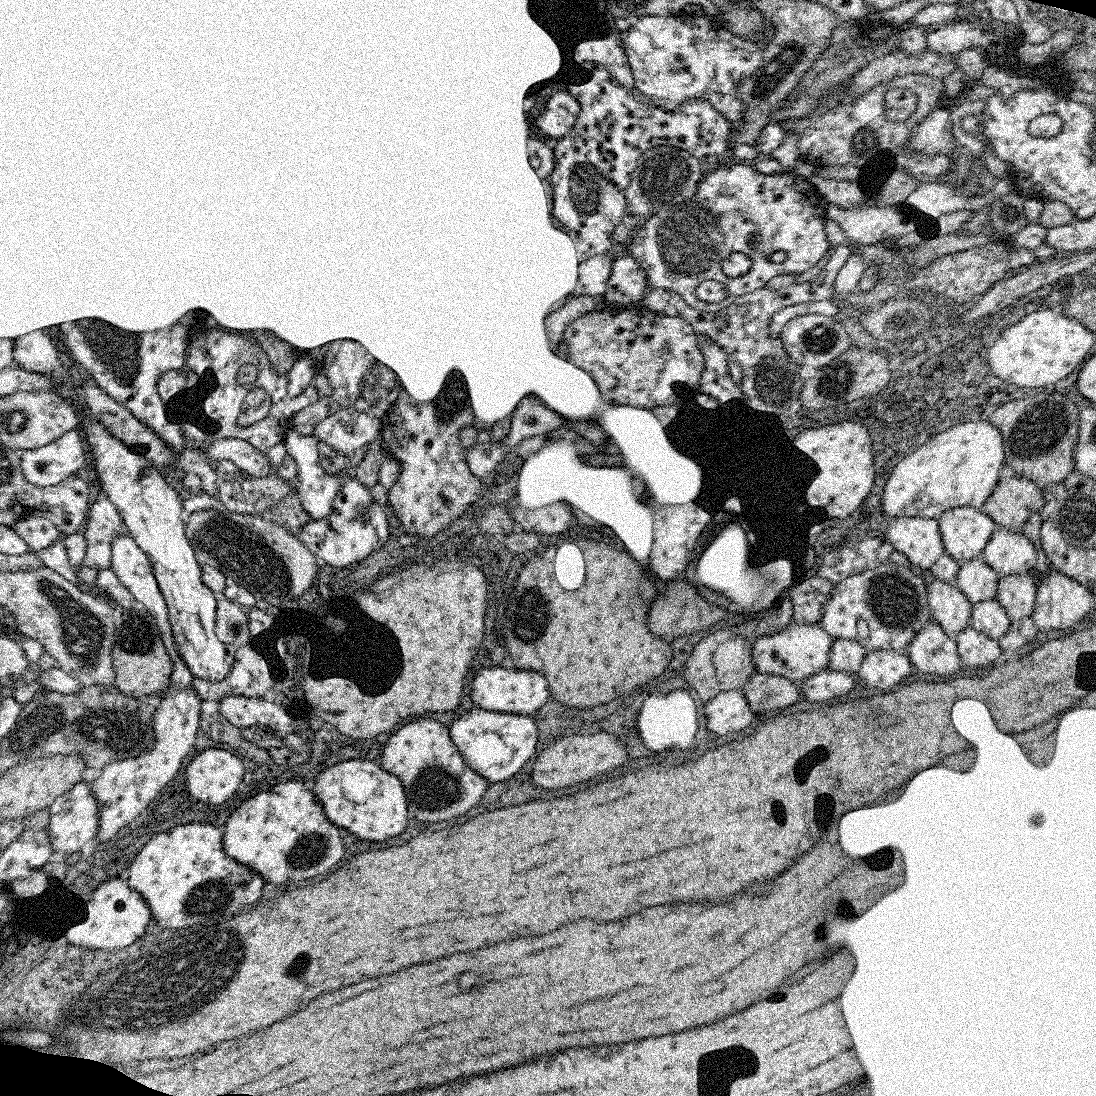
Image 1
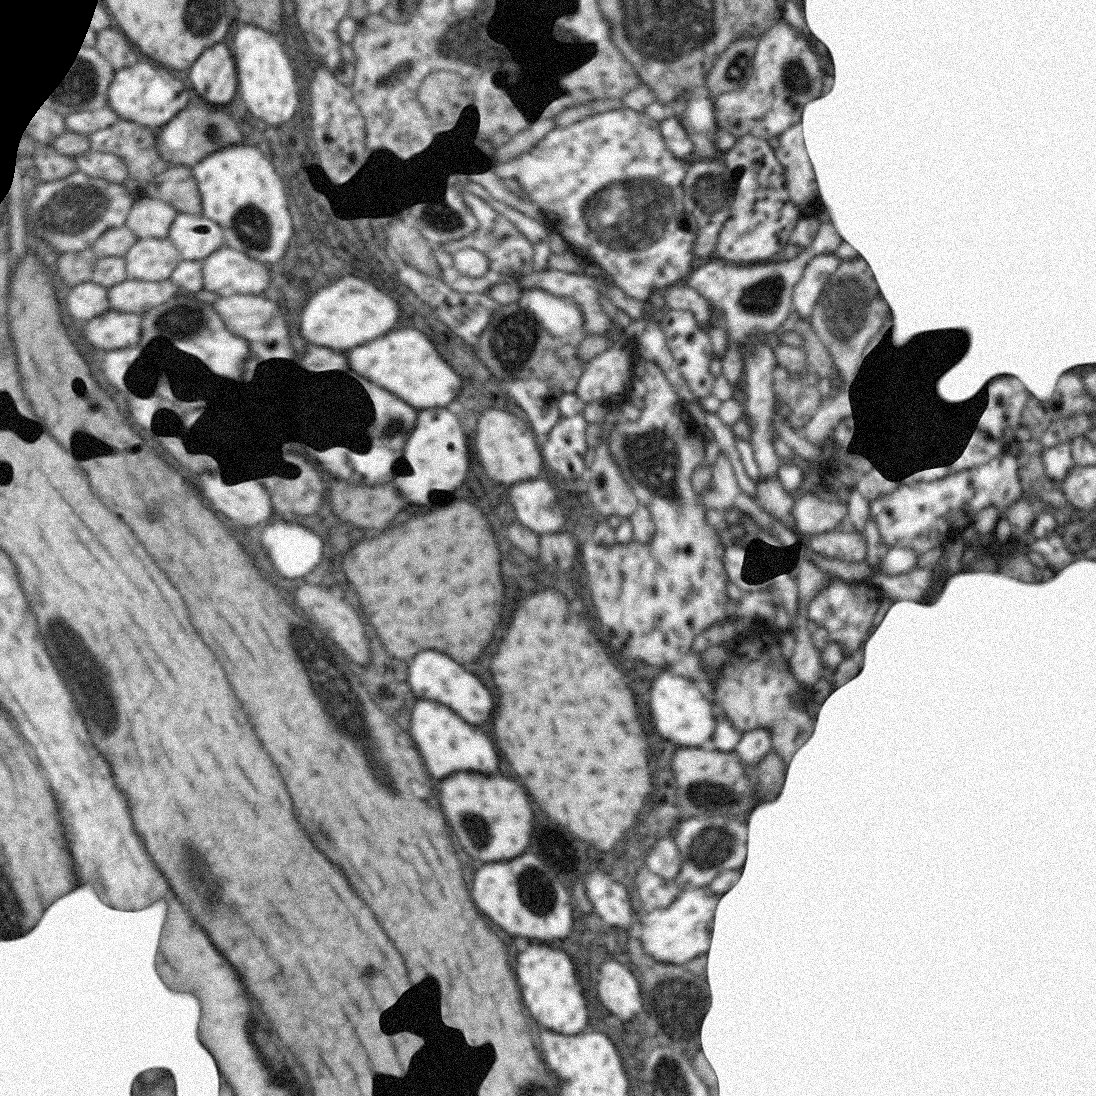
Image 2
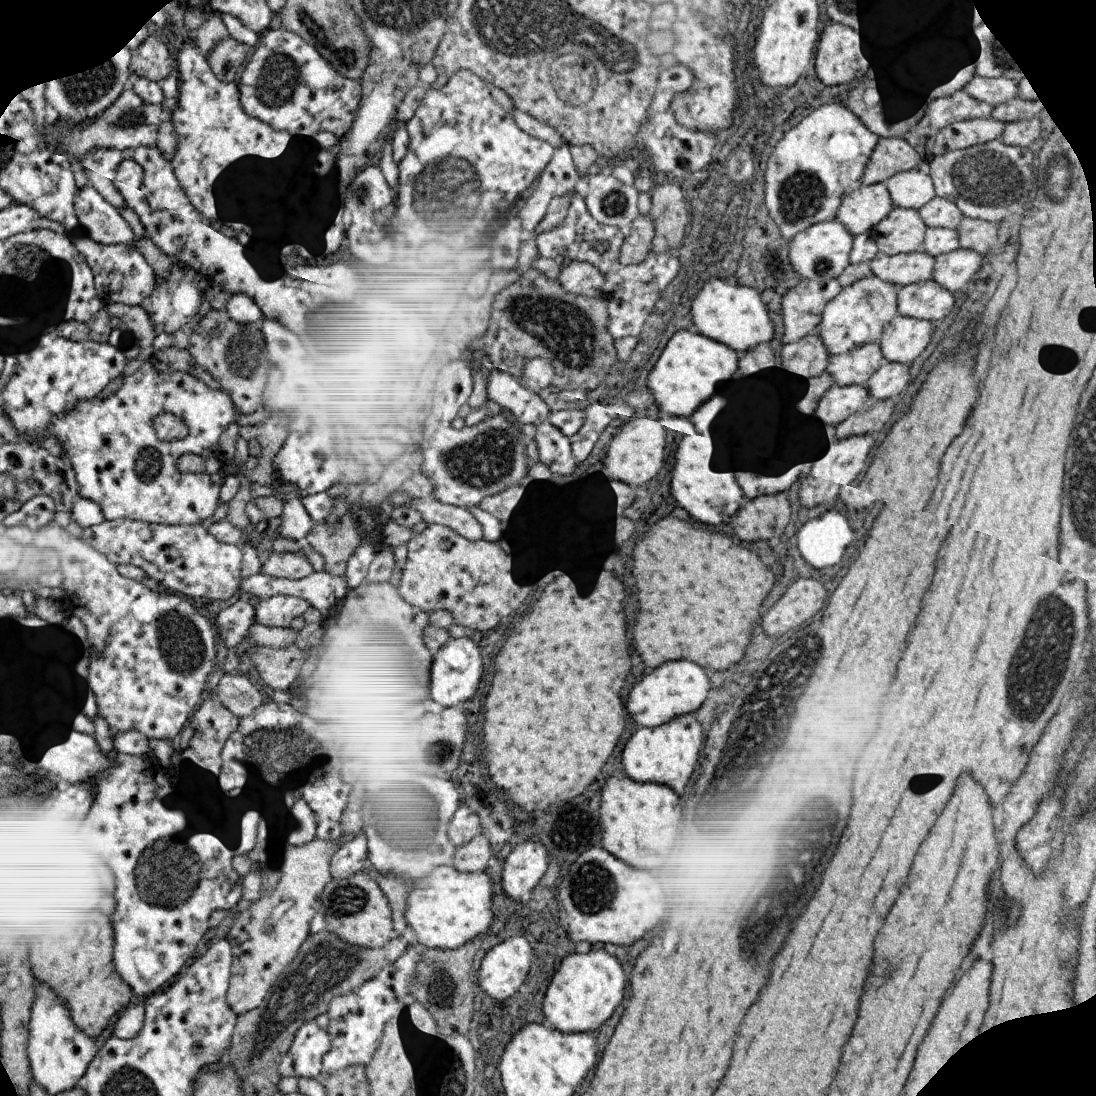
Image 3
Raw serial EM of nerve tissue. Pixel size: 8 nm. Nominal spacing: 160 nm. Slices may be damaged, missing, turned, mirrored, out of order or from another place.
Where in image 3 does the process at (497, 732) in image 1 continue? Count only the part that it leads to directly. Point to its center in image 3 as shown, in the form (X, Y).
(667, 753)

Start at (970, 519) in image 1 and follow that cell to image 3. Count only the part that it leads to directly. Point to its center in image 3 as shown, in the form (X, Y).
(861, 208)

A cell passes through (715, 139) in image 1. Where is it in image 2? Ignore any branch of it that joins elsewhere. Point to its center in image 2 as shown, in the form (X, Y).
(760, 224)

